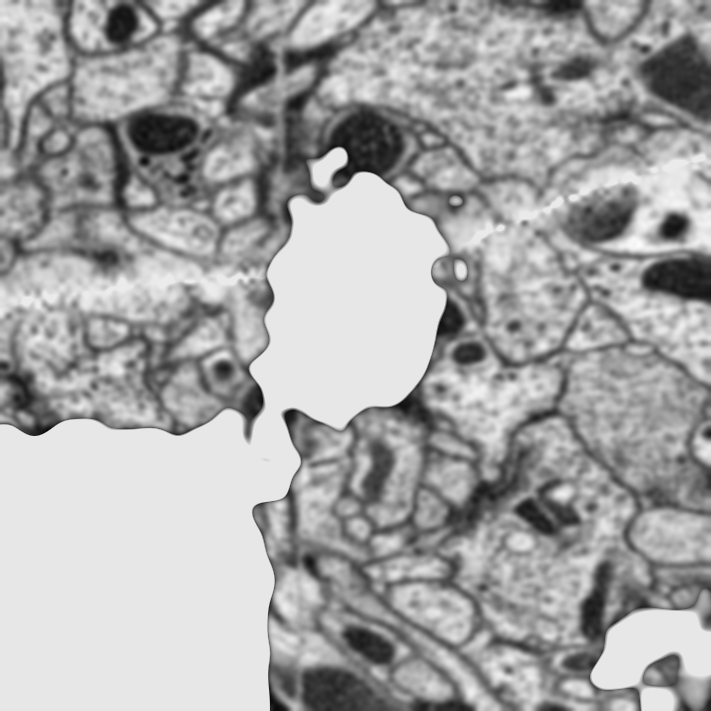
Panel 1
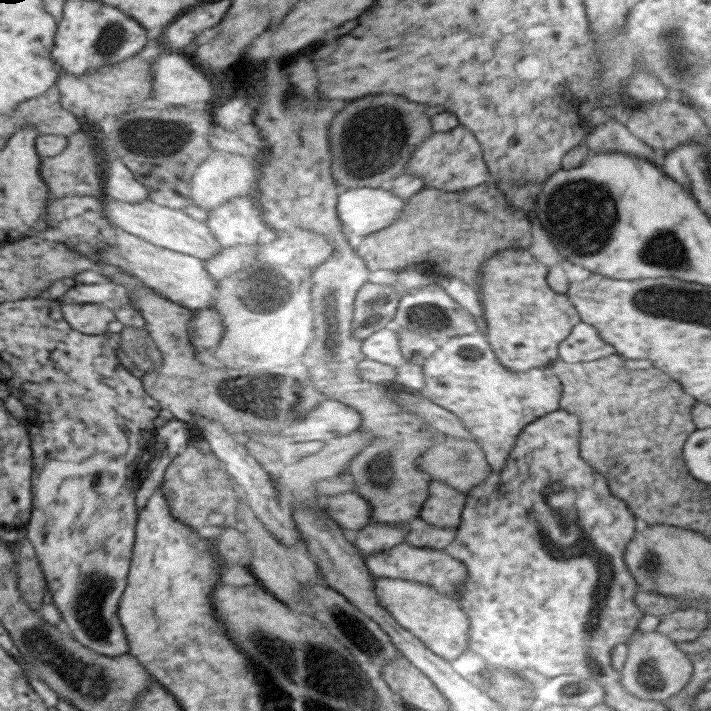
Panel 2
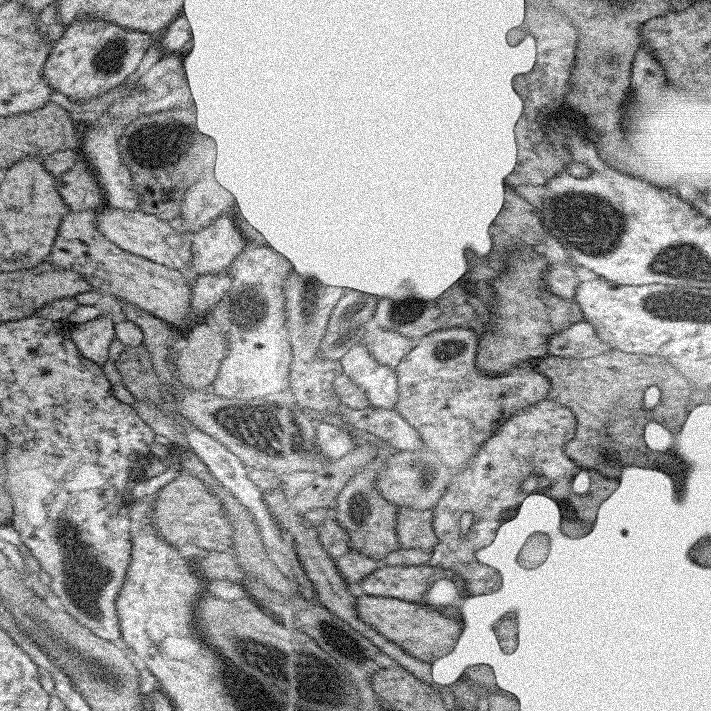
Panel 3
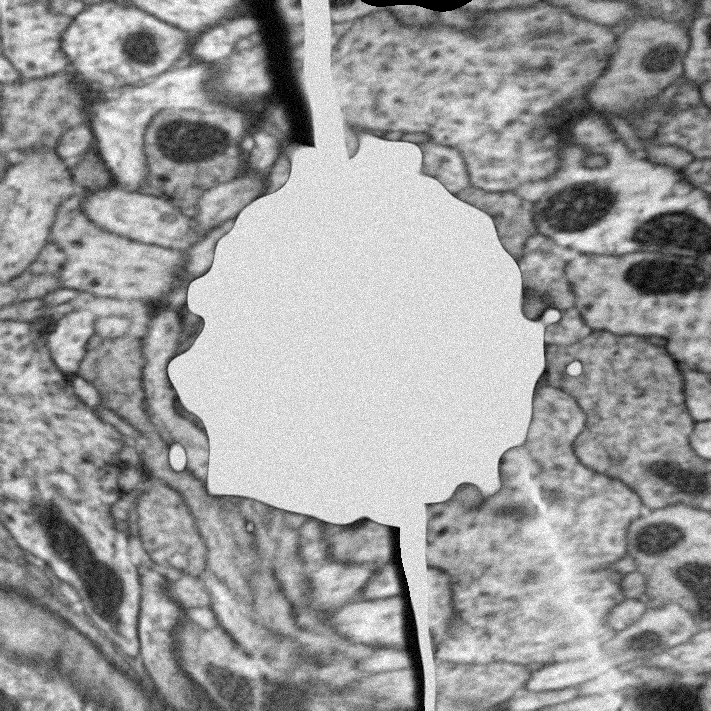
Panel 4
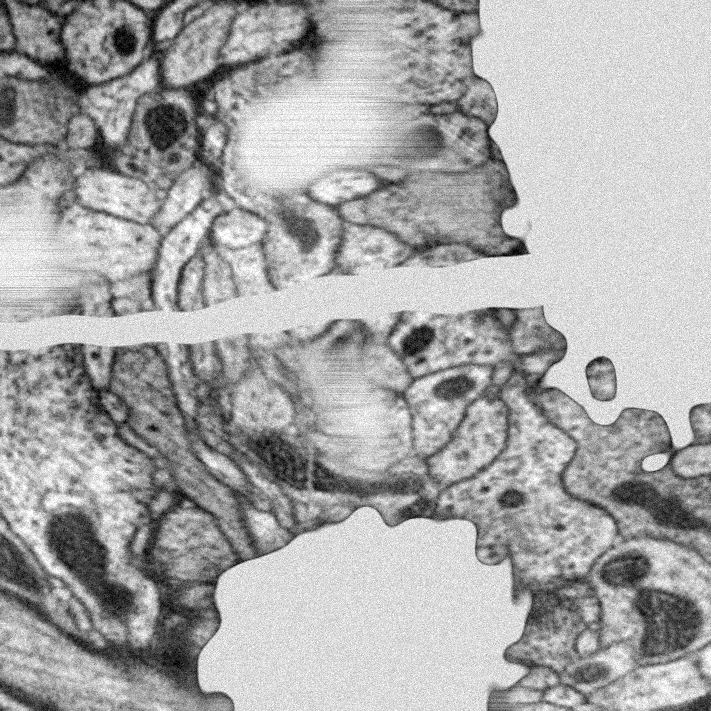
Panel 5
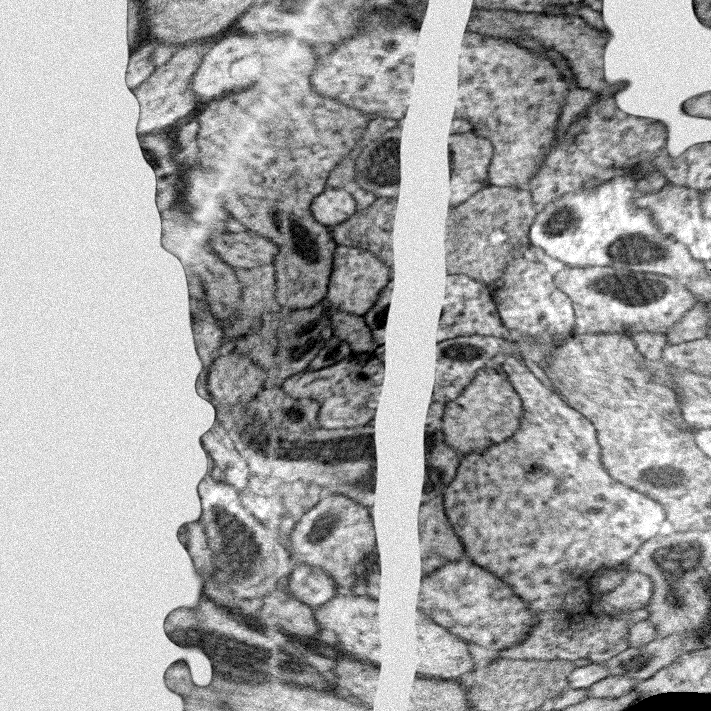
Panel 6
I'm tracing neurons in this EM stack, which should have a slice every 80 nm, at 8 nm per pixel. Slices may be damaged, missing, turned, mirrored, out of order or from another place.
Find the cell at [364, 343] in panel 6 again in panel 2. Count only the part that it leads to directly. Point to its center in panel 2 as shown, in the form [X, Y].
[417, 348]

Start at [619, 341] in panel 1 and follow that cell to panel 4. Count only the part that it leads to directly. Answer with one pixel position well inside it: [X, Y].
[567, 327]

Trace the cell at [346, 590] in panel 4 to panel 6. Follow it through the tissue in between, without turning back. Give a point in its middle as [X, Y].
[313, 586]

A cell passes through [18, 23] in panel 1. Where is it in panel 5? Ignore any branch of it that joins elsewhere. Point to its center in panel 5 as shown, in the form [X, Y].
[36, 32]

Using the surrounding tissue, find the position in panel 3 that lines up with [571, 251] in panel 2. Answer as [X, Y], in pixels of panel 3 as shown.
[583, 252]

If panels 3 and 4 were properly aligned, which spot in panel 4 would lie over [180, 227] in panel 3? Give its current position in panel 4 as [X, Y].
[205, 212]

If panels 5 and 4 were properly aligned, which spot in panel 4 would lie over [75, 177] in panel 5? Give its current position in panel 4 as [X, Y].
[65, 190]

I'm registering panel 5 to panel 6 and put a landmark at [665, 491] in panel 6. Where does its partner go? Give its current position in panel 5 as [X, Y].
[621, 508]

